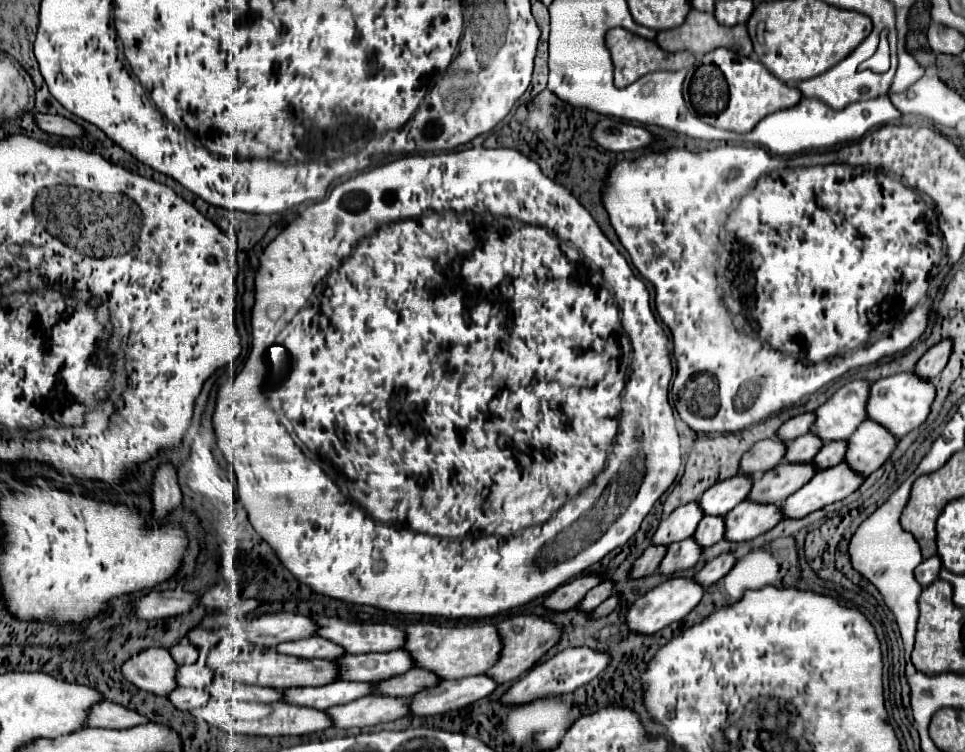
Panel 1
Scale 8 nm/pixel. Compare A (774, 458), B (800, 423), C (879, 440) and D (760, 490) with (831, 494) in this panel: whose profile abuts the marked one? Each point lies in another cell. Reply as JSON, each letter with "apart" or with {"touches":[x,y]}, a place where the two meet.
{"A":"apart","B":"apart","C":{"touches":[855,469]},"D":{"touches":[800,487]}}

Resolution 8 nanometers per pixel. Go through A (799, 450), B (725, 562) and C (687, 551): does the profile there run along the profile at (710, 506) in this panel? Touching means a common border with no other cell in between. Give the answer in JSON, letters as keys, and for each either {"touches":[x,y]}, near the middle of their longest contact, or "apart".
{"A":"apart","B":"apart","C":"apart"}

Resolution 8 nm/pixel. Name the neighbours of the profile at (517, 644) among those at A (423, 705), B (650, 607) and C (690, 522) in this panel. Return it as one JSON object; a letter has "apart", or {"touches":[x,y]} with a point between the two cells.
{"A":{"touches":[494,678]},"B":"apart","C":"apart"}

